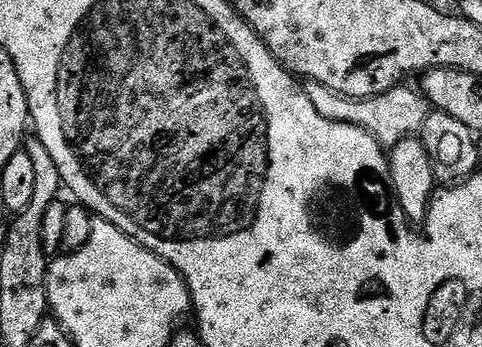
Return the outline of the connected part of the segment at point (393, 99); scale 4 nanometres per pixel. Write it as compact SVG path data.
M305 81L303 91L311 99L311 107L323 117L347 123L367 131L382 147L392 147L403 139L417 135L427 119L431 106L416 88L398 87L374 97L344 97L314 81Z

